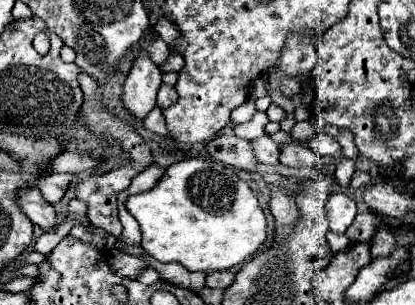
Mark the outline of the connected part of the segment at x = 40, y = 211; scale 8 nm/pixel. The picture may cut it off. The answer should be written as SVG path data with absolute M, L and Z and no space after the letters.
M32 188L32 190L22 190L20 196L18 196L18 202L20 202L20 208L24 208L24 212L28 214L28 218L38 224L44 232L52 232L58 224L56 220L56 210L50 202L46 202L40 194L38 188Z

